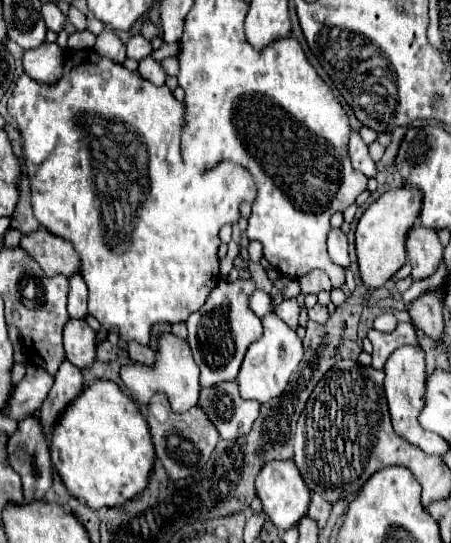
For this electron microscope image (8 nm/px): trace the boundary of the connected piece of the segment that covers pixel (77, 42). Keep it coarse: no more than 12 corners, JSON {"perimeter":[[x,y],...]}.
{"perimeter":[[76,31],[68,39],[70,49],[92,49],[96,35]]}

